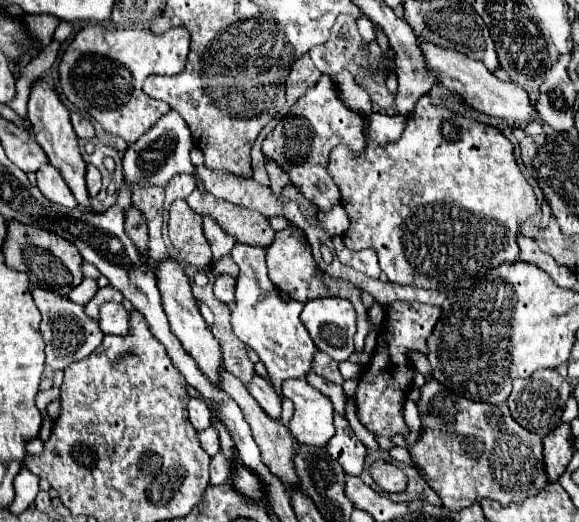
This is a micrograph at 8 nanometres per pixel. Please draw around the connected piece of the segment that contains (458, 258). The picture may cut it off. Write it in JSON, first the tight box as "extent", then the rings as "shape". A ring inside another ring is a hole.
{"extent":[328,95,536,291],"shape":[[[424,95],[416,107],[412,109],[412,113],[408,115],[408,125],[402,133],[400,139],[396,139],[396,143],[386,143],[384,147],[376,147],[376,145],[368,145],[364,151],[360,151],[360,155],[352,155],[352,151],[348,151],[348,147],[334,147],[332,155],[330,155],[330,163],[328,163],[328,173],[332,175],[334,183],[340,189],[340,199],[342,199],[342,207],[346,209],[348,217],[350,217],[350,229],[344,233],[344,245],[352,251],[360,251],[360,249],[374,249],[378,253],[382,271],[388,275],[388,279],[392,283],[398,285],[414,285],[414,287],[422,287],[422,289],[436,289],[436,291],[456,291],[460,287],[466,287],[472,283],[472,279],[478,279],[480,275],[484,275],[486,271],[498,267],[500,263],[516,263],[520,257],[520,249],[516,243],[516,235],[520,225],[530,219],[536,213],[536,195],[530,187],[530,183],[526,181],[526,177],[522,175],[516,159],[514,159],[514,147],[512,143],[492,125],[474,121],[474,119],[466,119],[462,115],[452,113],[450,109],[442,107],[442,105],[434,105],[430,101],[428,95]]]}

